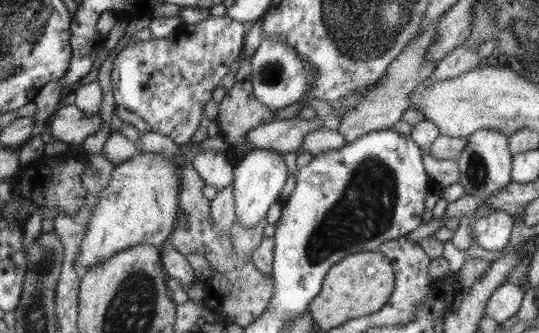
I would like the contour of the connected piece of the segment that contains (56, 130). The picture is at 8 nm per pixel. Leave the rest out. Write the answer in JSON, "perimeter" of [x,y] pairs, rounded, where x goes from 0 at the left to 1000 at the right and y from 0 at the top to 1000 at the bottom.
{"perimeter":[[[139,312],[111,315],[89,366],[93,402],[128,438],[152,438],[163,408],[187,387],[189,357],[184,345],[163,348]]]}

